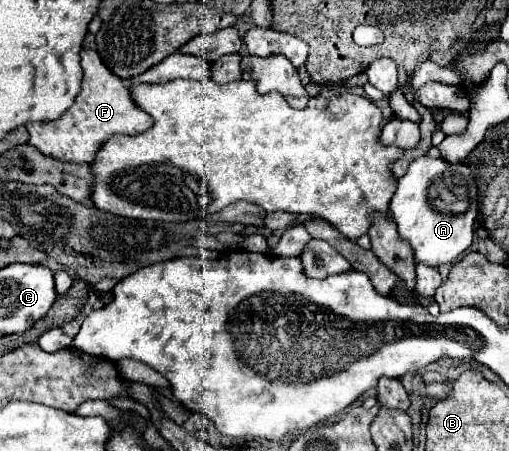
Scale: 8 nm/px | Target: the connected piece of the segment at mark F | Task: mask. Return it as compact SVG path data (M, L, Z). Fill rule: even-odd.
M84 49L84 79L82 91L76 97L74 105L52 123L28 123L26 129L30 133L30 145L36 147L42 155L54 157L58 161L70 163L92 163L96 161L96 153L112 135L136 135L152 127L152 117L142 111L130 97L130 87L120 77L112 75L108 67L100 61L96 51Z

